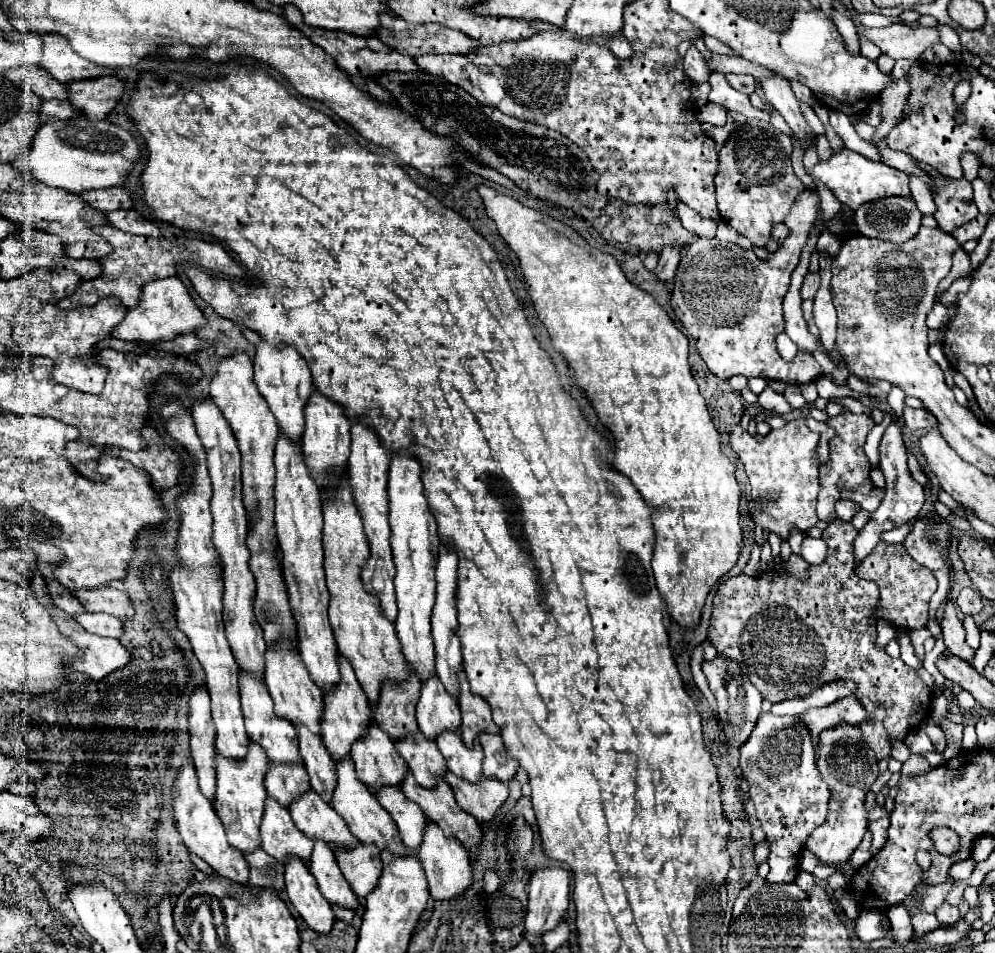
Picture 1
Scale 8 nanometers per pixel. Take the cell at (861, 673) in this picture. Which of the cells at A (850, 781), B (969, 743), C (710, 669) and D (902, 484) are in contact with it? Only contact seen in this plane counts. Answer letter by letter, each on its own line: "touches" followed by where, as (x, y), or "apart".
A: touches (866, 743)
B: apart
C: touches (744, 672)
D: touches (853, 548)

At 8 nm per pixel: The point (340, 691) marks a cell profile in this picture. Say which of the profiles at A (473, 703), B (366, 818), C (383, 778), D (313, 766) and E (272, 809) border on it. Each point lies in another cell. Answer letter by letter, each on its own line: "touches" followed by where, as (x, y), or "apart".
A: apart
B: touches (342, 757)
C: touches (360, 737)
D: touches (326, 747)
E: apart

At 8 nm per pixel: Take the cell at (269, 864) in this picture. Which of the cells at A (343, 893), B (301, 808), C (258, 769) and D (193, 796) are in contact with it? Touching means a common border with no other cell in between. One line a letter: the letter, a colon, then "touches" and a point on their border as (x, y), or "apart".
A: apart
B: apart
C: touches (252, 850)
D: touches (248, 868)

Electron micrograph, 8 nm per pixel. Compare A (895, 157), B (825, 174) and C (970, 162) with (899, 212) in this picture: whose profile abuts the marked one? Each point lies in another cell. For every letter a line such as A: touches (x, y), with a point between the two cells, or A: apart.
A: apart
B: touches (881, 198)
C: apart

